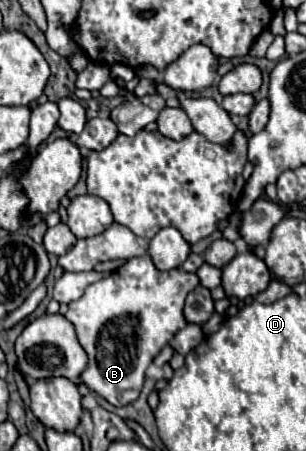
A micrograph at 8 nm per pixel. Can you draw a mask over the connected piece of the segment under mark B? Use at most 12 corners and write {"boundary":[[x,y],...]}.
{"boundary":[[133,257],[65,313],[115,407],[187,325],[195,273]]}

